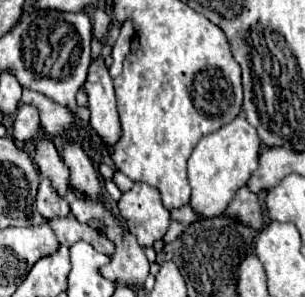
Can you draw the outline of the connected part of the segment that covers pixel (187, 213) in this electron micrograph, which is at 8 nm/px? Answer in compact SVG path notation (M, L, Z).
M189 205L187 207L179 207L179 209L173 209L171 211L171 219L179 221L179 223L185 223L185 225L197 221L197 217L195 217L195 213L193 213L193 209Z

